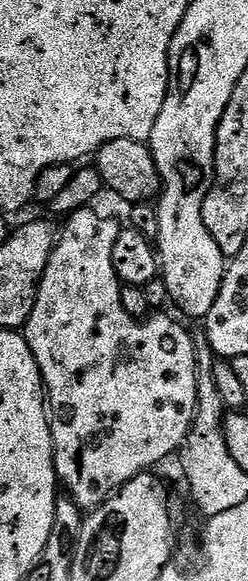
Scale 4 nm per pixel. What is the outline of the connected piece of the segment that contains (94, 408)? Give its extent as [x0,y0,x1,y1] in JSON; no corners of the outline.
[25,207,199,513]

